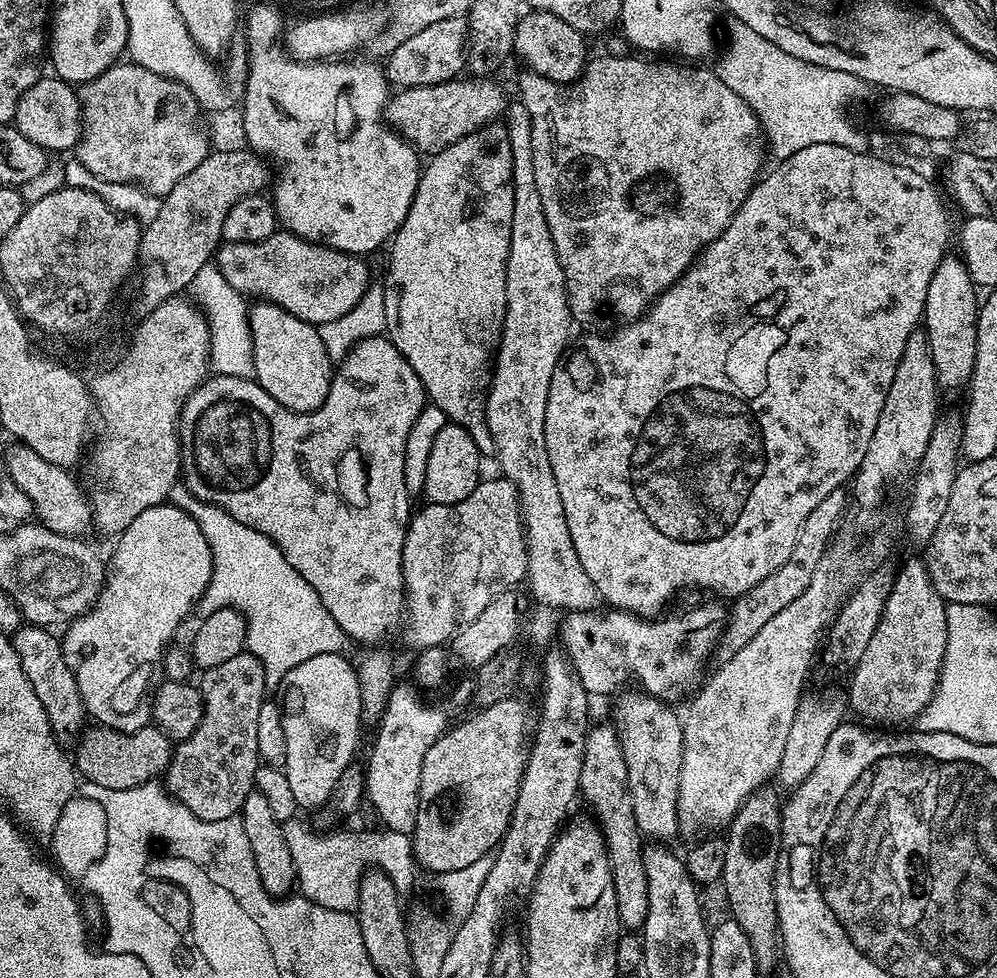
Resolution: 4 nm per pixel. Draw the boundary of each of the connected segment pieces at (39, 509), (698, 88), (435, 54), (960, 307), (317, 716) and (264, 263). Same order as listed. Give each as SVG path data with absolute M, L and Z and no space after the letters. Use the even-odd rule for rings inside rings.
M16 442L13 445L6 457L8 473L26 494L26 498L30 498L35 519L45 528L54 530L54 534L83 537L83 532L93 527L92 505L85 489L83 492L79 482L72 477L73 473L67 468L59 468L52 462L46 462L22 443Z
M629 54L626 56L609 56L601 55L601 60L589 59L584 68L584 72L576 81L571 84L559 84L551 81L542 74L531 72L529 70L522 71L520 76L520 96L519 103L526 106L526 114L530 114L530 143L534 146L534 182L538 182L538 195L542 197L542 210L546 210L546 226L550 226L550 238L554 238L554 246L558 254L558 262L562 266L562 274L566 282L566 290L568 291L568 303L573 313L580 312L596 312L603 304L609 304L612 312L616 316L625 316L625 321L631 322L637 316L643 316L648 311L649 304L652 304L660 297L669 286L679 278L680 275L696 260L697 256L704 251L707 244L714 242L722 234L722 230L726 230L726 226L730 222L730 218L734 218L734 214L738 210L738 206L742 206L742 202L750 194L752 187L756 185L758 177L761 175L760 163L763 162L764 156L760 153L760 144L762 148L762 129L760 127L760 119L754 114L754 110L750 110L750 106L746 106L746 102L742 102L742 98L738 98L738 94L734 94L734 90L730 90L730 86L726 86L726 82L722 82L719 75L715 71L712 72L708 68L700 68L704 66L693 66L688 62L672 62L676 64L655 64L655 59L641 58L639 55Z
M455 16L434 22L434 26L426 26L426 30L414 34L414 38L406 38L406 42L387 57L386 75L393 85L400 88L434 86L438 82L455 80L465 71L467 46L468 22L465 17Z
M949 254L934 270L930 290L926 290L926 306L922 317L922 331L928 336L930 354L936 371L936 382L941 389L963 389L972 379L974 358L978 346L978 286L972 281L967 264L959 255Z
M338 652L311 656L287 672L282 681L282 730L286 730L283 769L301 809L318 808L331 801L342 770L353 763L352 755L360 744L360 679L356 677L353 661L346 657Z
M278 230L270 234L270 238L262 238L262 242L224 242L216 249L214 255L215 267L220 269L222 278L234 286L245 298L255 298L260 302L282 306L294 318L302 318L302 322L317 326L332 322L336 318L357 306L359 299L366 294L370 285L368 268L359 256L351 256L348 252L339 252L327 248L325 244L312 244L287 230Z

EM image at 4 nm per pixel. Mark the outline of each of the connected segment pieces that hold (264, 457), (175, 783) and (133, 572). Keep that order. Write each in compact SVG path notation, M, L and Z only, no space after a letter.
M387 335L368 337L360 340L339 361L333 371L330 390L326 394L326 402L313 412L291 412L286 406L279 404L261 384L252 378L234 378L233 376L209 375L194 391L188 395L180 411L180 475L182 483L202 502L224 508L226 514L238 518L242 526L250 526L258 530L258 534L266 534L282 550L286 562L314 586L318 598L322 598L322 606L338 622L349 641L357 640L364 646L380 646L387 636L401 631L402 621L406 616L406 597L404 595L404 575L402 574L402 546L406 538L410 513L413 511L410 495L406 488L403 474L403 458L406 456L406 440L410 435L411 427L426 407L424 387L414 374L414 366L406 362L406 358L394 346Z
M247 650L238 653L234 658L228 659L227 662L221 662L218 666L207 669L203 673L204 681L199 681L198 687L200 696L204 700L204 717L198 726L198 730L194 730L194 734L189 740L181 740L175 745L172 760L168 763L168 771L166 773L166 787L177 804L186 806L186 810L190 810L200 820L209 820L210 822L218 822L222 818L230 818L240 812L243 803L246 802L247 795L254 790L254 774L260 769L262 763L258 754L258 710L264 705L266 693L264 688L269 687L268 679L264 676L264 667L262 662L258 662L258 658L254 658L254 654Z
M165 502L154 506L150 510L142 510L142 514L138 514L138 518L134 518L134 522L130 522L130 526L126 531L120 533L118 537L116 549L112 552L112 564L107 565L106 579L104 581L104 589L100 592L96 603L88 609L82 616L77 616L63 629L62 643L64 645L64 657L66 658L66 666L70 666L70 670L74 674L74 682L78 682L78 694L84 703L85 713L89 717L92 716L97 725L105 728L113 728L119 732L134 733L142 730L150 720L150 704L144 699L149 699L150 690L157 687L158 681L161 679L164 670L164 655L168 653L172 640L176 636L176 631L180 628L180 623L191 614L199 605L200 597L204 591L208 589L208 583L212 577L212 555L210 554L210 546L206 542L206 536L202 534L202 530L198 530L198 522L194 522L194 518L190 518L190 514L186 514L181 508L175 508L170 502Z

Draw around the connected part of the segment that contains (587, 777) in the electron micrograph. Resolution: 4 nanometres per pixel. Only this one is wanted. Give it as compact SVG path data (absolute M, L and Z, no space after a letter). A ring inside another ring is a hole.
M593 725L584 740L582 774L579 775L580 796L596 814L595 819L607 846L608 861L618 899L618 914L621 925L628 930L643 927L646 911L649 910L649 886L646 882L644 864L644 837L638 830L632 800L628 798L628 775L626 762L621 752L619 733L613 725Z

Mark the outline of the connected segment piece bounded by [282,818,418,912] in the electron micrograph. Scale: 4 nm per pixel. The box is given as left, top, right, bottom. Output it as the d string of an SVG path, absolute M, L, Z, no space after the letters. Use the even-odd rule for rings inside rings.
M298 818L285 821L282 825L284 840L290 848L297 875L298 890L308 900L314 901L327 909L338 909L343 912L355 909L360 893L361 878L366 870L362 860L378 858L385 871L392 875L396 891L407 895L411 890L416 868L408 865L408 846L412 843L409 833L378 830L344 830L328 836L308 830Z

